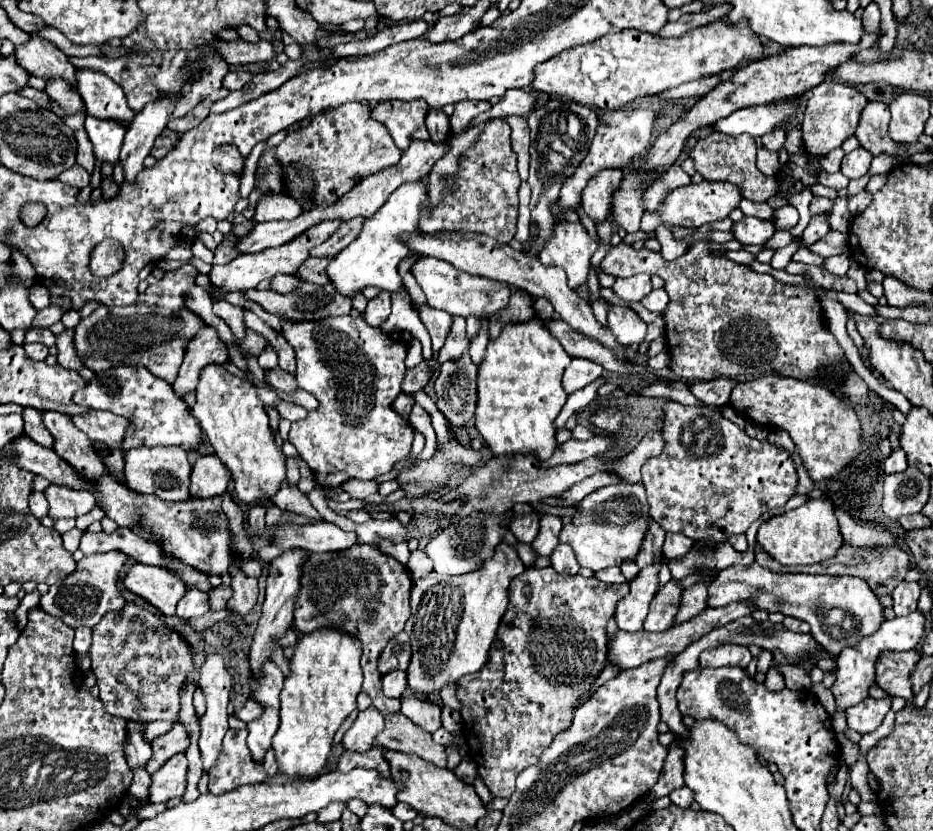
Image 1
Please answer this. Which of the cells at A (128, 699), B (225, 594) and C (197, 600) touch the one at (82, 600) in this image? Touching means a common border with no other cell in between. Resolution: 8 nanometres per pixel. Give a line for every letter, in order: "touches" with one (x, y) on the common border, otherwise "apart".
A: touches (107, 613)
B: apart
C: apart

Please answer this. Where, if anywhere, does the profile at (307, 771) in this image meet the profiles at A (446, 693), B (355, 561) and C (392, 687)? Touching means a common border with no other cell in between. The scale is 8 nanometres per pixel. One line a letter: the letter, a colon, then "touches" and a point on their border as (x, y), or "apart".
A: apart
B: touches (351, 635)
C: apart

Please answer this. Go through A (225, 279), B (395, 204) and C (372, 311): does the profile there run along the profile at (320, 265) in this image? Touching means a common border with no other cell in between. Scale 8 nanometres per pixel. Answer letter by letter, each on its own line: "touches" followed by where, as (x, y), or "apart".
A: touches (301, 264)
B: touches (326, 269)
C: apart

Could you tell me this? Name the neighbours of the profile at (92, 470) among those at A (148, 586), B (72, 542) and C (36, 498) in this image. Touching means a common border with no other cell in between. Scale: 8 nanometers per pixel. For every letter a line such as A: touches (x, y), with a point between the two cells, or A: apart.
A: apart
B: apart
C: apart

